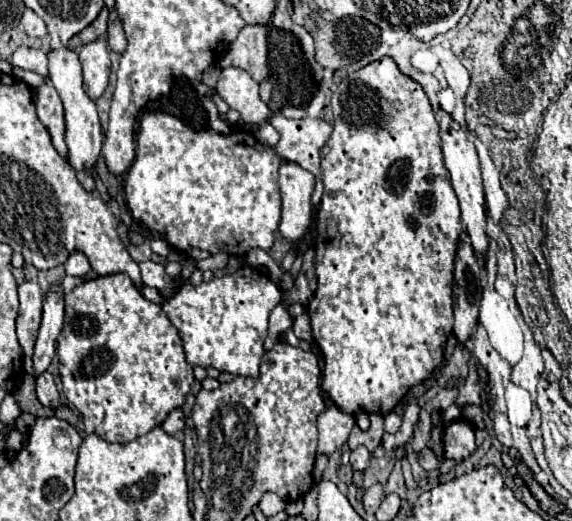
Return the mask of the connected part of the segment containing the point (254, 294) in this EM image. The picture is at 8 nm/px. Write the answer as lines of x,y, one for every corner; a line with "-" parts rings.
152,260
142,262
140,270
142,270
142,282
150,288
156,288
160,292
160,296
164,298
162,310
168,314
170,322
180,332
188,364
202,366
202,368
214,366
220,372
230,372
230,374
238,374
238,376
250,376
250,378
258,376
260,358
264,354
262,344
266,340
268,316
274,310
274,306
280,304
280,300
282,300
282,292
278,290
278,286
268,276
260,274
254,268
244,266
238,272
234,272
234,276
226,274
222,278
212,278
210,282
202,282
198,286
192,286
190,280
184,280
184,278
180,282
176,282
174,278
170,278
164,272
162,264
156,264

